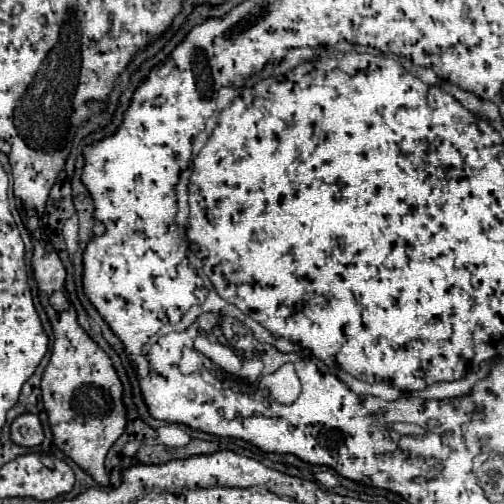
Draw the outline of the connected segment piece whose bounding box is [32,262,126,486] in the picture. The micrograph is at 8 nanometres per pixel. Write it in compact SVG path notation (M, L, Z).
M32 262L34 280L38 284L38 298L50 316L54 346L50 362L42 374L42 400L48 412L54 444L88 472L98 484L108 484L104 458L110 446L126 428L126 410L122 404L122 384L112 368L110 358L76 322L76 314L56 312L48 298L54 292L64 292L66 270L62 262Z

